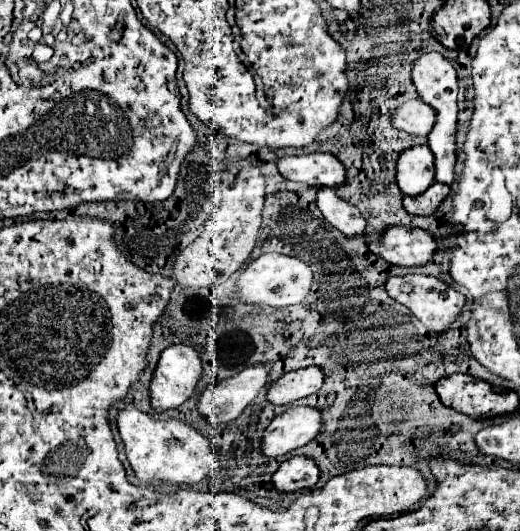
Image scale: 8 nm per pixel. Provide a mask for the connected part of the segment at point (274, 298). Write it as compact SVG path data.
M264 253L250 261L250 265L242 271L236 283L236 295L242 301L270 305L270 307L286 307L300 303L312 289L312 269L296 257L282 253Z

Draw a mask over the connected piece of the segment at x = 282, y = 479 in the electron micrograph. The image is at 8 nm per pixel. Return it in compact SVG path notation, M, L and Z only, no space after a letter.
M294 455L286 459L280 469L274 473L272 483L280 491L300 491L314 487L320 479L320 469L308 457Z

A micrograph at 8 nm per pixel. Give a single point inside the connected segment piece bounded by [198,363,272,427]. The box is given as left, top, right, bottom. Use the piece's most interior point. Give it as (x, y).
(222, 403)

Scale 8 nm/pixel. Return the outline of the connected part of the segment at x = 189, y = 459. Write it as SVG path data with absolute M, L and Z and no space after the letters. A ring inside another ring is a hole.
M128 405L118 415L118 431L126 445L126 457L142 483L166 481L174 485L194 485L218 469L218 453L212 443L180 419L158 419Z

